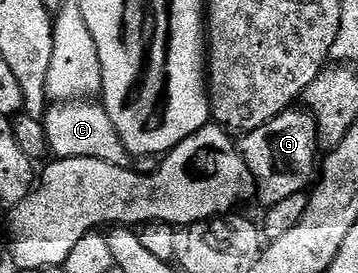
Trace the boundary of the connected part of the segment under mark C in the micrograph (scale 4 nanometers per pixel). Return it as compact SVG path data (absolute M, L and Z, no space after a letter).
M71 100L62 104L53 102L43 117L50 151L57 158L94 158L110 164L127 167L132 156L120 141L120 135L101 104L89 100Z

